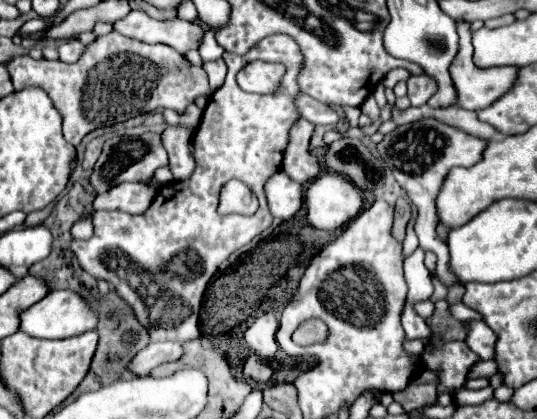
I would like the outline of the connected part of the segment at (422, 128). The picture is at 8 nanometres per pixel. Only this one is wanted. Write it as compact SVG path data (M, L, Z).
M424 118L424 120L412 122L412 124L398 126L394 132L386 134L384 140L376 146L382 160L388 164L388 168L392 170L392 174L396 176L400 186L408 192L408 198L412 200L412 204L416 204L416 208L418 208L416 234L420 238L420 246L424 250L432 250L438 256L438 280L446 288L452 288L460 282L456 280L456 276L452 276L452 270L448 268L448 246L436 236L436 224L438 224L436 196L438 196L448 172L454 166L470 168L470 166L478 164L478 160L484 154L486 144L488 144L488 140L466 134L464 130L460 130L456 126L450 126L450 124L434 120L434 118Z

